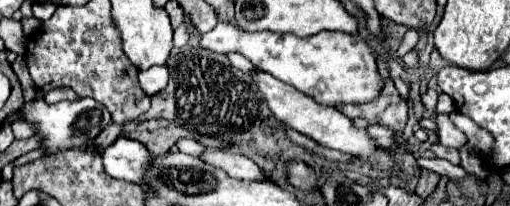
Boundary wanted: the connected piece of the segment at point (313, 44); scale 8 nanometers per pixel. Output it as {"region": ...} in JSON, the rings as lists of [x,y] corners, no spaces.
{"region":[[[218,21],[218,25],[202,37],[200,45],[218,53],[238,51],[252,61],[254,67],[274,75],[284,83],[290,83],[300,93],[312,97],[324,107],[340,109],[348,103],[368,103],[374,101],[384,89],[384,79],[376,67],[376,53],[372,45],[360,35],[320,31],[302,39],[292,33],[240,31],[228,21]]]}

